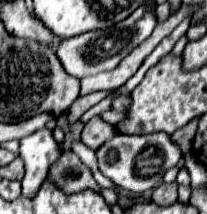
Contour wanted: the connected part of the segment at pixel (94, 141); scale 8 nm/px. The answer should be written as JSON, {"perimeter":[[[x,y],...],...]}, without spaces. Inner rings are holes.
{"perimeter":[[[95,115],[95,117],[85,125],[81,139],[83,139],[83,143],[85,143],[89,149],[97,151],[107,139],[111,139],[111,137],[115,137],[115,135],[117,135],[115,125],[107,123],[107,121],[103,121],[99,115]]]}

